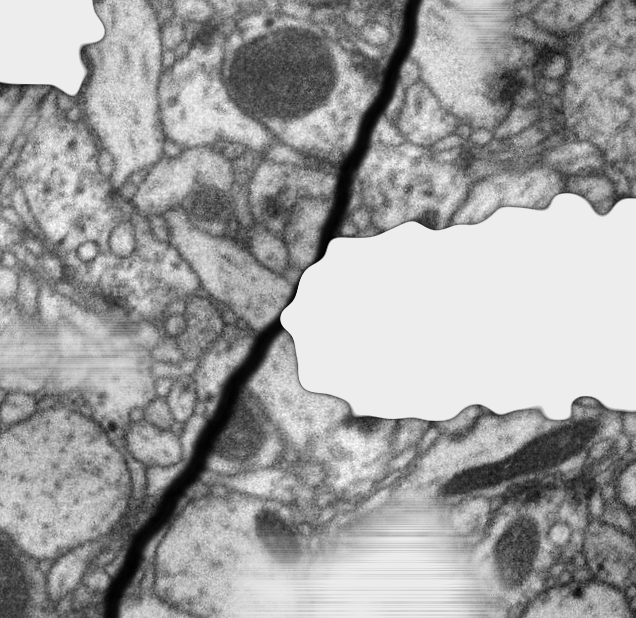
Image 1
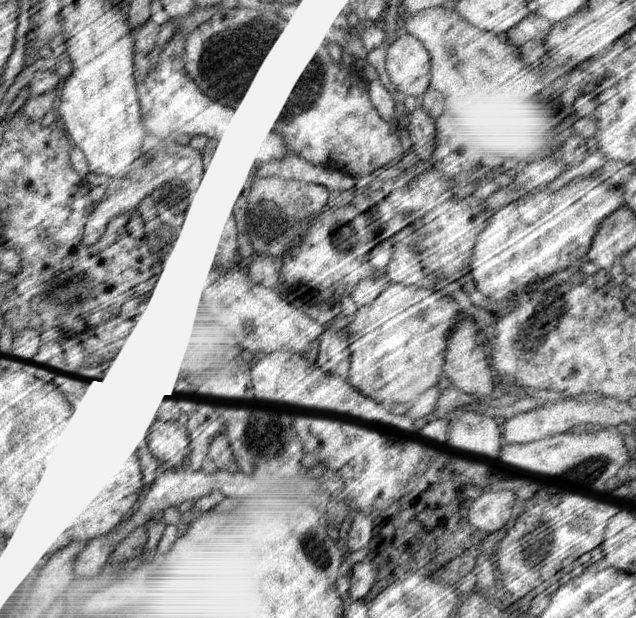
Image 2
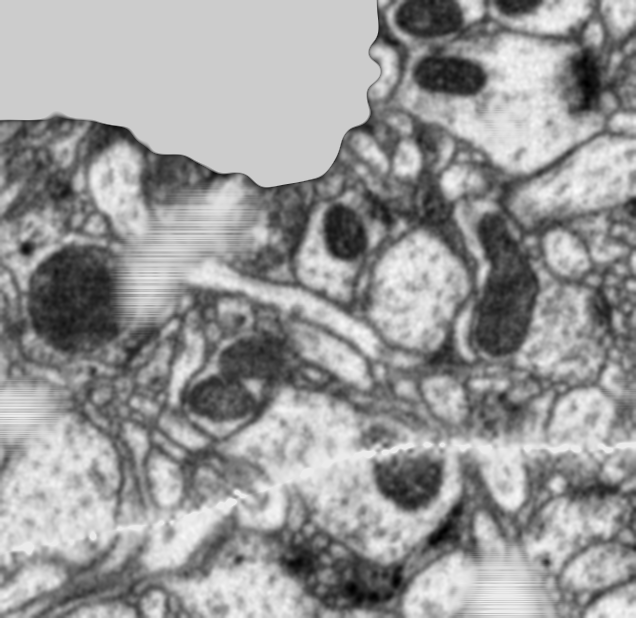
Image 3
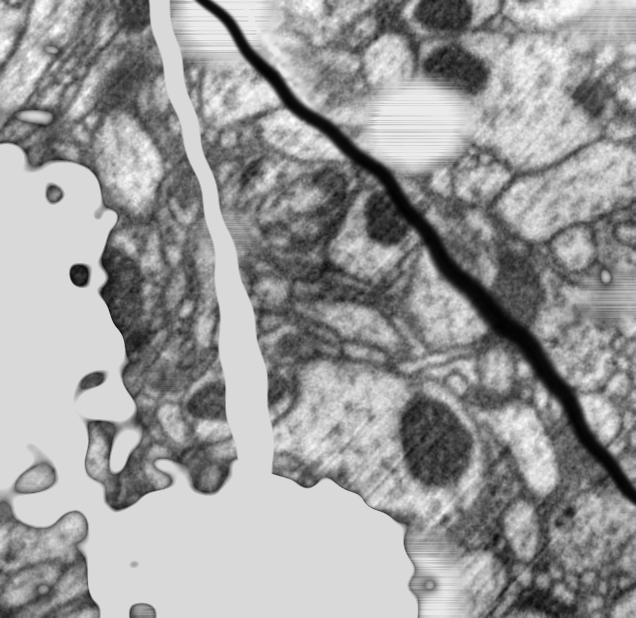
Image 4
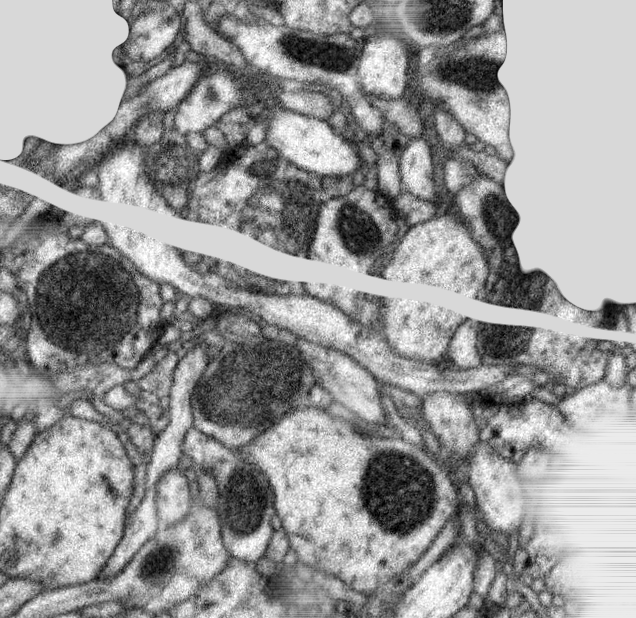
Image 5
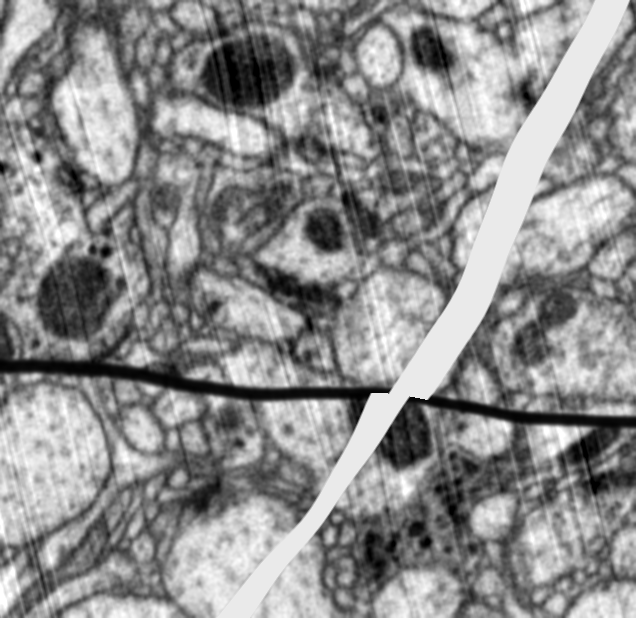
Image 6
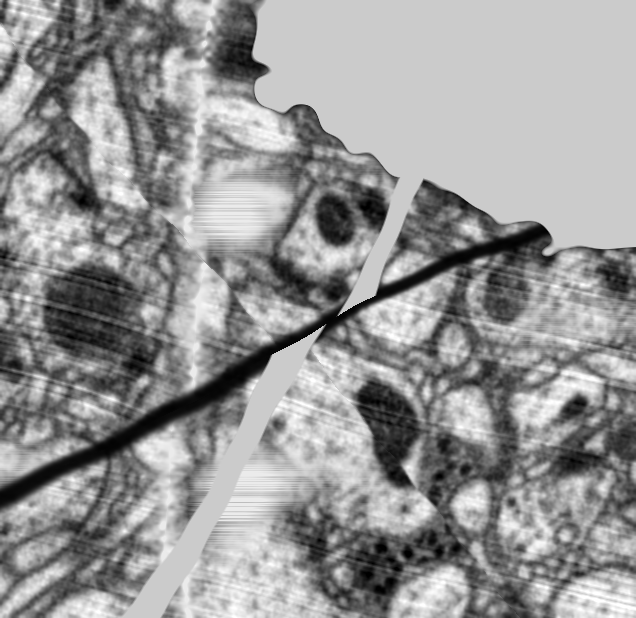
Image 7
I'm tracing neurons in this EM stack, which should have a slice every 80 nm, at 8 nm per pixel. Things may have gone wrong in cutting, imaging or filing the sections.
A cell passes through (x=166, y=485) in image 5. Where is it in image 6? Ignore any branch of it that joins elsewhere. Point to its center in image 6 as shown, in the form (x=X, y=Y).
(x=139, y=427)

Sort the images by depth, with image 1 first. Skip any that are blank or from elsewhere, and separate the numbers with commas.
1, 2, 6, 7, 4, 3, 5

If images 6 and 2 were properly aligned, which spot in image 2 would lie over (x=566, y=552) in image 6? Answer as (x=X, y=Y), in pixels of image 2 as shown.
(x=559, y=545)

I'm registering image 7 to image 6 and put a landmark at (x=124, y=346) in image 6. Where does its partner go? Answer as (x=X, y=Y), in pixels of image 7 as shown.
(x=147, y=366)

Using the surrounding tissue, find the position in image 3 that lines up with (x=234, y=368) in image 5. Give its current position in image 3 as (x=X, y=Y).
(x=228, y=362)

